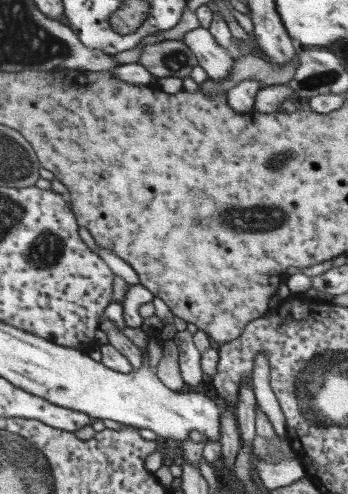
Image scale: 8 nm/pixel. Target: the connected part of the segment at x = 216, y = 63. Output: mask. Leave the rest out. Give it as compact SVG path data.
M207 28L190 31L183 41L194 51L200 66L207 71L211 80L222 82L230 76L235 58L215 40Z

